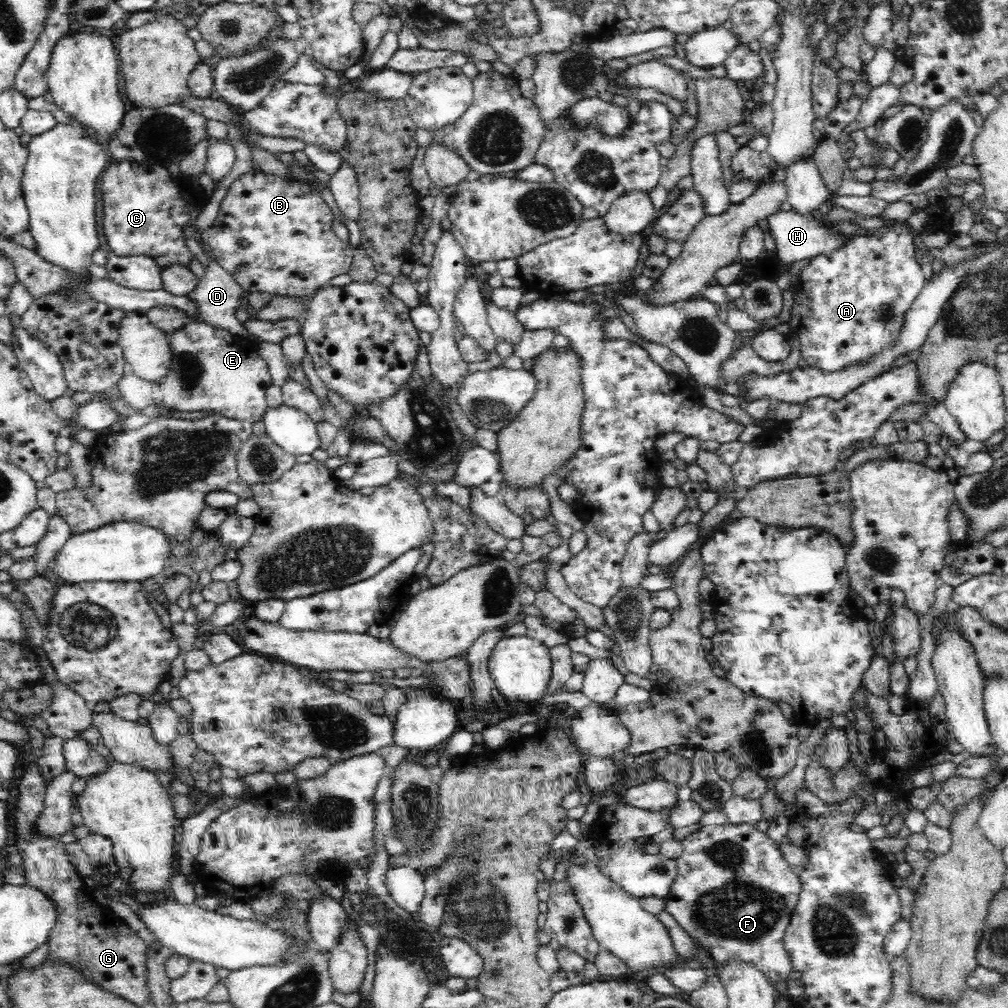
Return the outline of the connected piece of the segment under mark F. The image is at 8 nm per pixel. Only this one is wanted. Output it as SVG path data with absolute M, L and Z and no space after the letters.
M724 824L723 826L711 825L700 828L698 832L690 834L687 838L681 840L684 850L682 856L679 856L675 862L677 865L677 874L674 882L671 884L668 898L665 900L664 910L671 914L678 924L699 944L705 956L713 961L713 971L718 975L718 966L730 960L744 960L748 964L753 964L760 972L767 977L770 984L776 984L780 980L788 981L790 972L794 971L794 967L790 964L790 955L784 947L784 936L788 924L790 924L791 913L794 912L796 902L798 902L799 892L802 892L802 882L799 882L798 873L792 870L791 864L784 859L778 842L769 838L766 832L761 831L752 824Z

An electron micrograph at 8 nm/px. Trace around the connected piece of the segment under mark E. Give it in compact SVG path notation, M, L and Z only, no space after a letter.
M189 321L184 328L173 332L169 337L171 347L170 372L160 380L159 386L163 394L163 402L170 408L196 412L196 410L214 410L217 415L210 418L228 418L240 422L258 422L267 410L267 388L272 384L271 374L265 360L256 350L256 343L224 329L200 321Z

